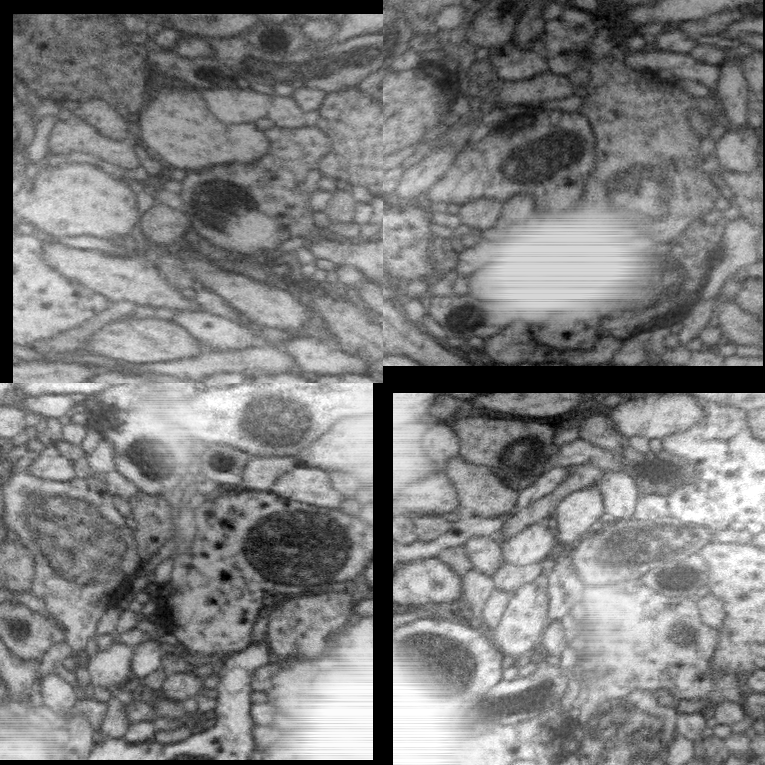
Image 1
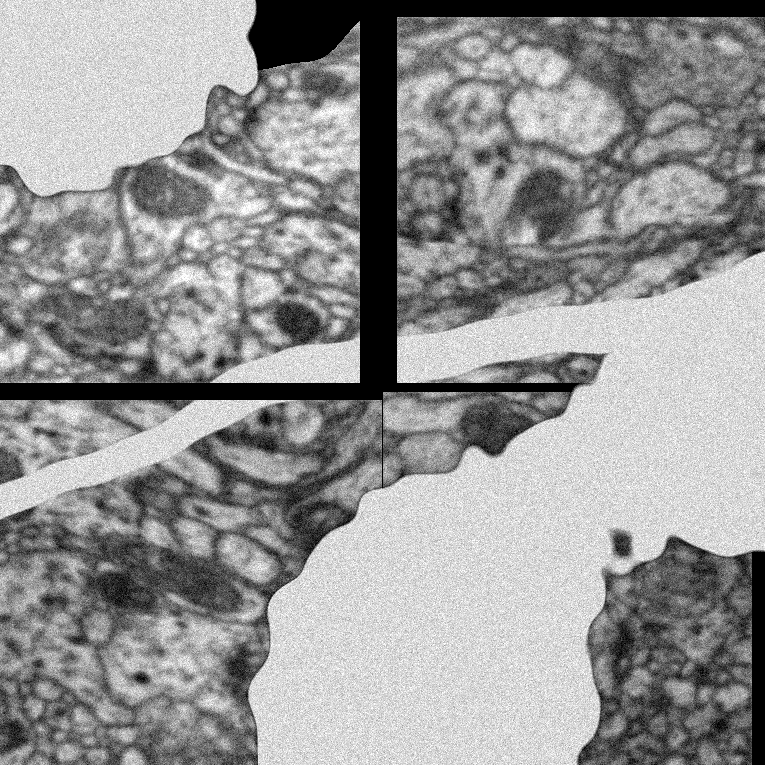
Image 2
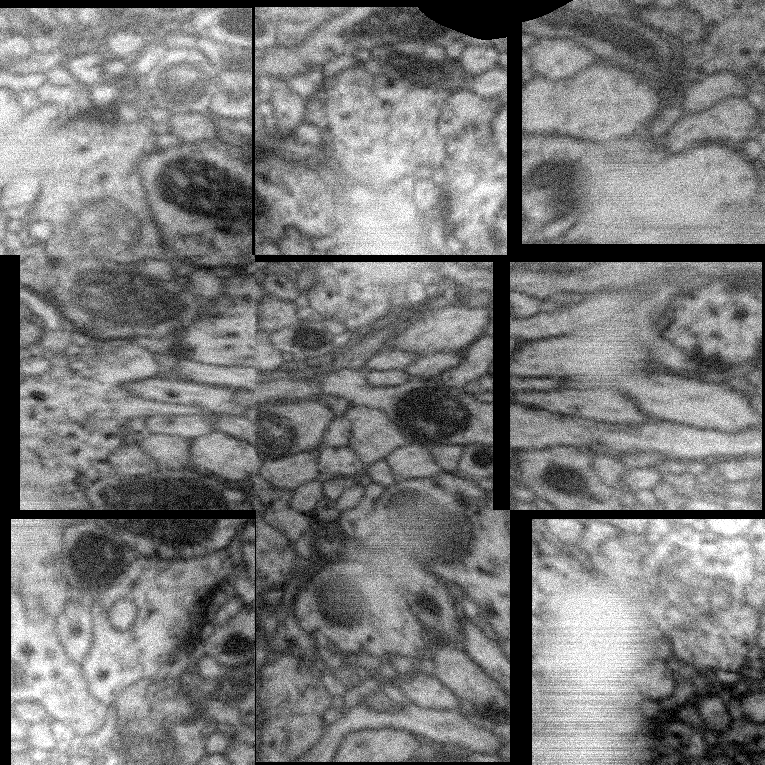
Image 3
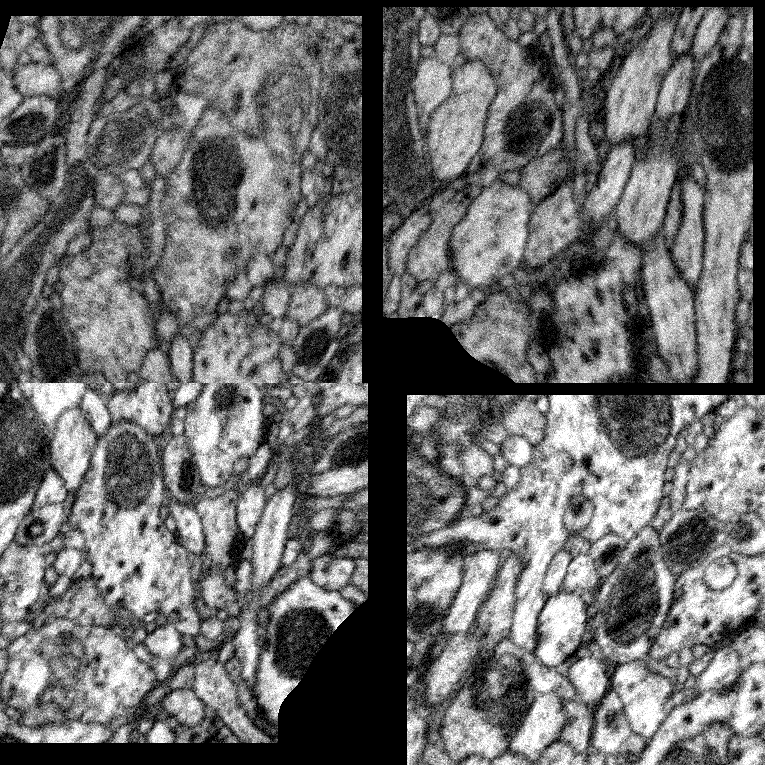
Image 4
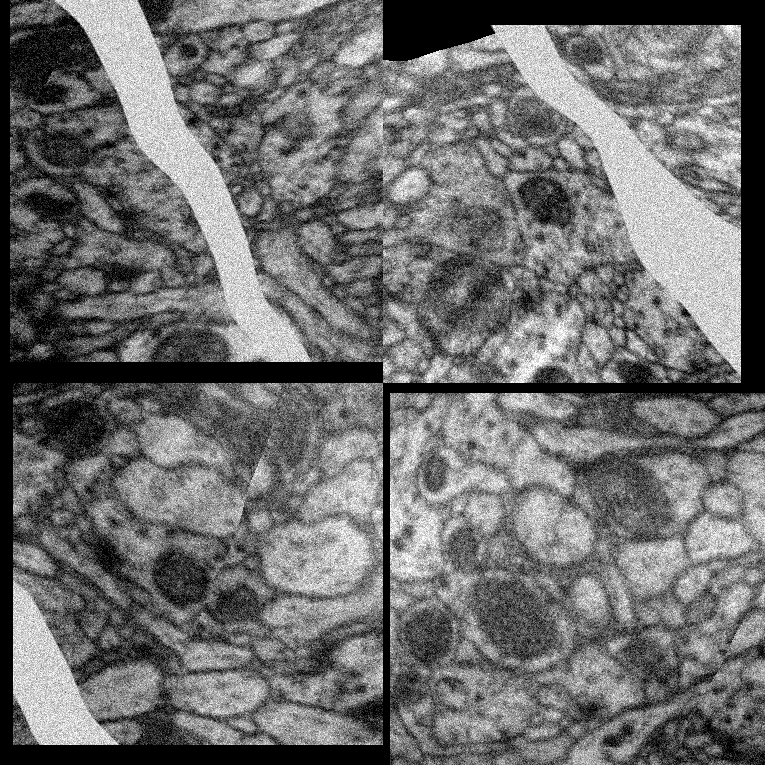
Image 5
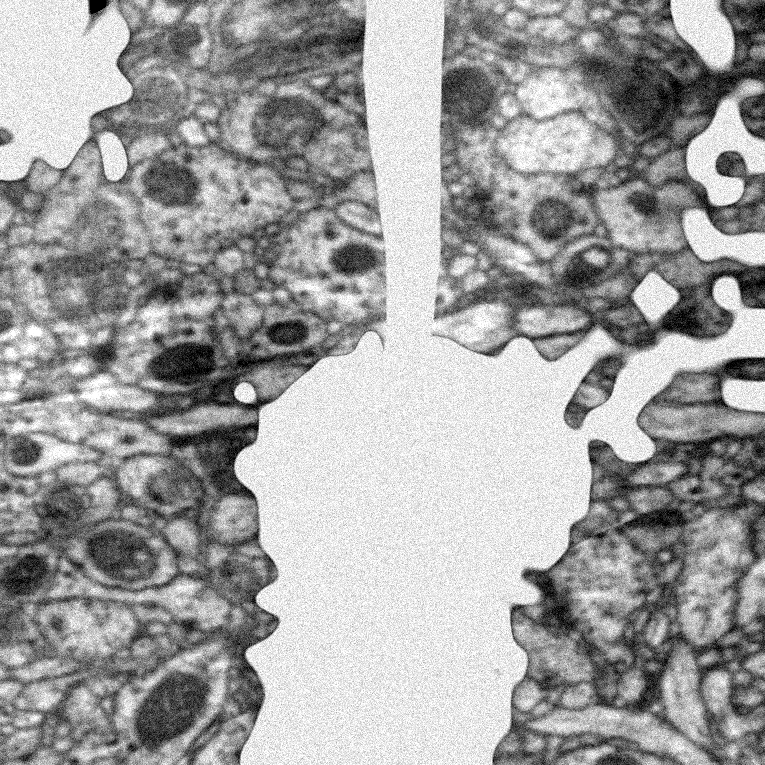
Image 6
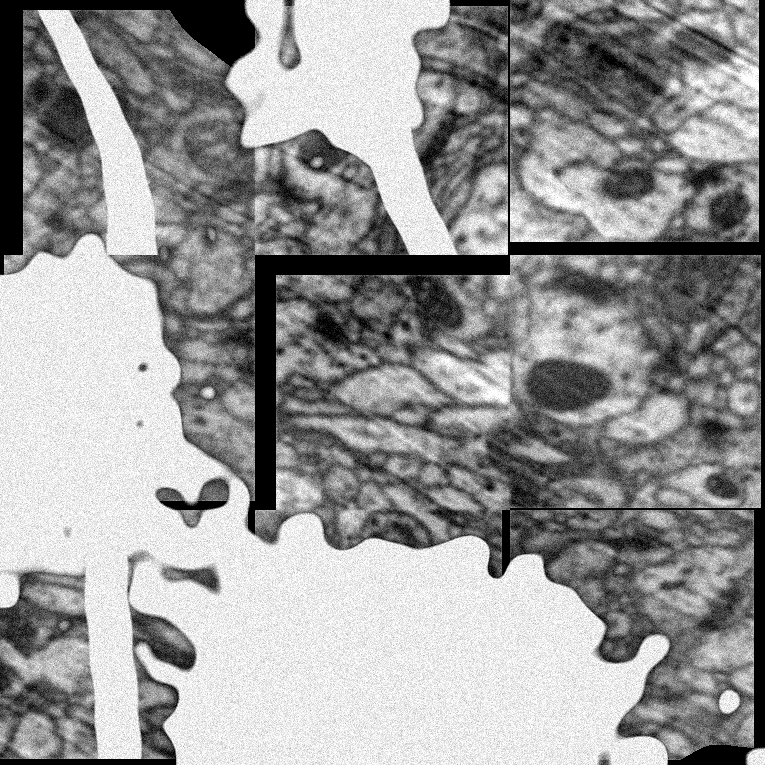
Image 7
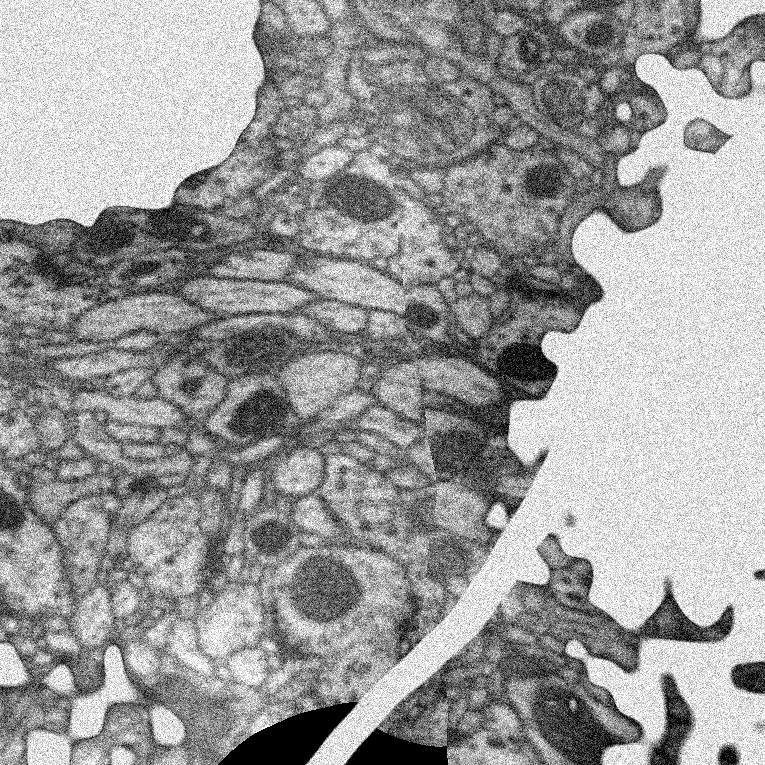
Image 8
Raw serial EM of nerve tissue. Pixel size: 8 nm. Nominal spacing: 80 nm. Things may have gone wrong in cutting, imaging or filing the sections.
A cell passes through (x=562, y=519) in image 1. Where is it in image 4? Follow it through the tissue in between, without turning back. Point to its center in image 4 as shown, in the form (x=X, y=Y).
(x=564, y=629)

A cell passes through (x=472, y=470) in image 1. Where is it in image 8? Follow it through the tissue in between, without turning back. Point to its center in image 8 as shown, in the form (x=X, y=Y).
(x=452, y=507)

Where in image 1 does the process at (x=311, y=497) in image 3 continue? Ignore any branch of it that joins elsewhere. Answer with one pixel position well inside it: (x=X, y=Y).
(x=483, y=554)

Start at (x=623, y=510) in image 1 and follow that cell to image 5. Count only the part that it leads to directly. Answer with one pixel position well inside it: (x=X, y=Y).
(x=486, y=515)

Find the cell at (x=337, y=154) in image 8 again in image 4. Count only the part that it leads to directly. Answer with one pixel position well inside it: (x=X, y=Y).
(x=182, y=357)

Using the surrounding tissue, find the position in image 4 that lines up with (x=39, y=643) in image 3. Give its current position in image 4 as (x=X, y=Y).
(x=764, y=502)

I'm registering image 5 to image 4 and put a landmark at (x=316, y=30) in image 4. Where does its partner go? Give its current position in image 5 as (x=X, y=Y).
(x=405, y=238)

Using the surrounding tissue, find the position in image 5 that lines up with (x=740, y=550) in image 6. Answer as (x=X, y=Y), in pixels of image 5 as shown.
(x=320, y=129)

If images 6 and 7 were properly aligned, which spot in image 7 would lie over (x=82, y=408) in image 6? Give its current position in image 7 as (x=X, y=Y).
(x=667, y=438)

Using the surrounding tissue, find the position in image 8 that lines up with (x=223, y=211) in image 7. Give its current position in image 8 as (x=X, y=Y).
(x=410, y=179)

